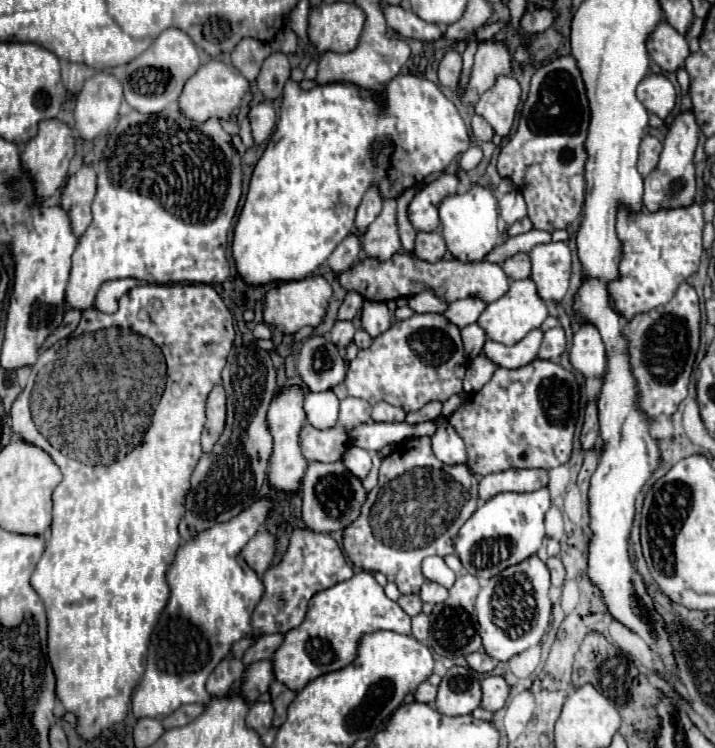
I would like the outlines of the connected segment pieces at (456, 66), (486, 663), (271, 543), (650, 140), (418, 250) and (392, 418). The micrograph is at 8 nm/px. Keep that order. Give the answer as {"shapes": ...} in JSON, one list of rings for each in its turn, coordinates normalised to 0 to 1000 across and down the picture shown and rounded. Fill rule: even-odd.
{"shapes":[[[[628,67],[611,91],[611,102],[614,102],[617,115],[636,120],[645,102],[645,72],[636,67]]],[[[670,869],[670,872],[662,872],[659,877],[653,877],[653,888],[664,898],[678,898],[678,901],[690,898],[690,893],[692,893],[692,882],[687,882],[687,877],[681,877],[678,869]]],[[[359,711],[343,730],[337,743],[343,746],[343,751],[348,754],[351,762],[359,765],[359,770],[365,773],[373,762],[373,757],[379,754],[385,741],[385,719],[376,711]]],[[[910,179],[899,182],[899,193],[894,198],[894,214],[891,214],[891,227],[897,235],[908,235],[908,230],[919,222],[924,201],[927,201],[927,193],[916,182]]],[[[583,310],[578,342],[594,350],[614,350],[622,342],[622,321],[614,310]]],[[[530,537],[522,543],[519,559],[524,564],[566,564],[566,548],[547,543],[541,537]]]]}

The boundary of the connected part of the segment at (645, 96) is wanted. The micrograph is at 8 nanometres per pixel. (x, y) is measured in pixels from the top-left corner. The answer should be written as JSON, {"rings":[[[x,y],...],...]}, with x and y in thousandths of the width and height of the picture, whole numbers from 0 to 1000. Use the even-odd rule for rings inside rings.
{"rings":[[[905,99],[894,118],[891,118],[891,131],[894,136],[910,150],[919,152],[922,158],[930,158],[941,142],[944,142],[944,118],[927,99]]]}

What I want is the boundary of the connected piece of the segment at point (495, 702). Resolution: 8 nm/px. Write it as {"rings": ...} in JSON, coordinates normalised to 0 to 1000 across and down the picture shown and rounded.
{"rings":[[[678,904],[673,909],[673,920],[676,920],[676,936],[673,936],[673,947],[695,952],[706,944],[709,930],[712,930],[712,917],[706,912],[703,904]]]}

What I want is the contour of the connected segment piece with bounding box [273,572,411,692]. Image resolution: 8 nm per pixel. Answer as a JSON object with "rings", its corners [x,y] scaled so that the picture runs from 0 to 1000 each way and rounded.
{"rings":[[[499,765],[491,775],[474,778],[435,799],[424,834],[399,848],[393,866],[382,877],[385,906],[413,925],[424,922],[443,904],[488,890],[499,880],[505,850],[527,842],[575,848],[575,824],[538,797],[519,765]]]}

